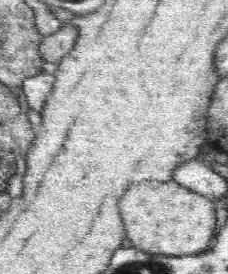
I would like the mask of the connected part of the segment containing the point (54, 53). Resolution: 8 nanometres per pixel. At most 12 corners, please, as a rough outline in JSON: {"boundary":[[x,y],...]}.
{"boundary":[[69,23],[43,37],[45,62],[59,62],[74,48],[78,29]]}

